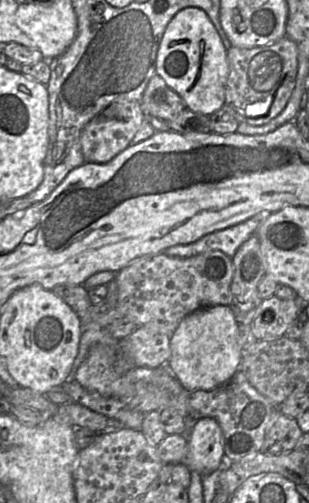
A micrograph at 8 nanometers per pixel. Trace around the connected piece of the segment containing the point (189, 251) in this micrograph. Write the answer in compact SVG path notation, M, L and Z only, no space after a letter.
M262 212L237 225L204 236L196 242L176 245L162 253L177 258L189 258L208 251L222 251L233 258L241 245L256 233L258 226L272 213Z

